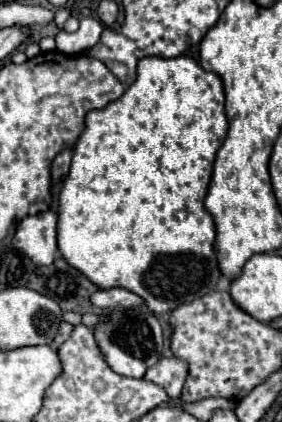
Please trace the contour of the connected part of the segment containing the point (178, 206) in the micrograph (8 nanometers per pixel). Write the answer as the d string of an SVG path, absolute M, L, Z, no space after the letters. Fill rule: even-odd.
M147 56L139 62L137 70L137 80L129 86L129 90L103 110L91 110L85 118L85 130L81 132L77 144L75 144L75 154L71 160L71 170L63 182L61 194L59 194L59 222L57 222L57 242L59 242L59 252L65 258L65 262L73 268L77 268L81 274L85 274L97 288L109 290L123 286L137 296L141 296L147 304L147 308L153 314L163 314L171 312L177 306L191 302L195 298L201 298L209 292L215 290L221 272L217 266L217 254L213 250L213 240L215 240L215 224L209 212L203 208L203 200L209 188L209 180L213 174L213 160L217 150L221 148L225 136L227 136L229 120L225 116L225 94L223 94L223 82L217 74L203 70L193 58L189 56L177 56L177 58L157 58L157 56ZM183 212L183 218L177 218L177 214Z

